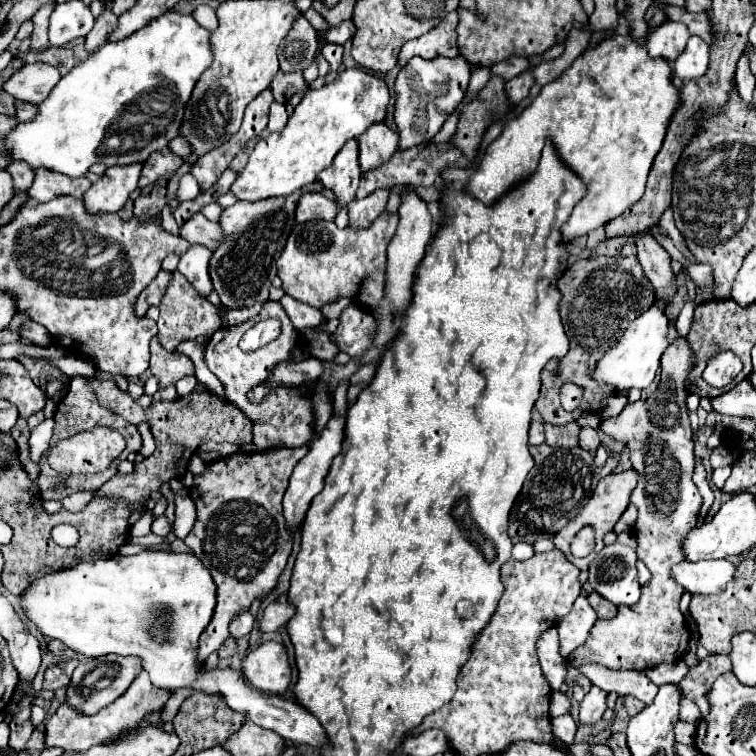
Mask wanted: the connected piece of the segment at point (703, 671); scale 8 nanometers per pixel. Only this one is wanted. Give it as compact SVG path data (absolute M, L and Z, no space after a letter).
M709 655L705 659L701 659L699 665L689 669L687 677L679 683L681 691L685 697L689 697L697 703L697 707L701 709L703 715L707 715L709 713L707 693L709 693L711 685L715 683L715 679L727 671L731 671L729 655Z

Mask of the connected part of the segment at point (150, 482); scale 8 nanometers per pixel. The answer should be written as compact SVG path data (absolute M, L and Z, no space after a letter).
M89 377L89 385L93 389L93 393L97 395L99 403L121 415L125 421L129 423L147 423L157 449L148 458L134 466L131 475L115 475L113 479L109 479L99 491L97 495L101 497L125 497L125 501L129 501L131 505L141 501L141 499L149 499L151 493L159 491L163 483L167 483L171 477L181 477L187 469L189 459L195 455L199 441L203 439L213 439L213 441L229 441L229 443L251 443L253 437L253 423L247 419L247 415L237 409L233 403L217 397L215 393L189 393L185 397L177 397L175 401L159 401L159 405L149 405L149 407L141 407L128 392L121 391L113 381L109 379L99 379L99 377Z

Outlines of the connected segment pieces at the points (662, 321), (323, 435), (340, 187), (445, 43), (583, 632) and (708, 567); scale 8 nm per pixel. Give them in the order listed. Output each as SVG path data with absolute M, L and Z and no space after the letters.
M653 305L639 319L629 323L629 327L621 335L621 343L613 343L605 351L605 355L597 361L595 369L591 371L591 377L593 381L597 381L597 385L611 385L615 391L627 391L633 387L645 389L655 379L665 349L667 349L667 317Z
M333 415L333 419L329 419L329 423L319 433L319 437L311 443L309 453L293 469L293 475L289 479L289 489L285 491L285 497L283 497L283 515L285 515L285 523L287 523L287 529L291 531L291 535L295 535L297 533L297 527L303 523L305 513L307 513L307 509L311 505L311 499L317 493L321 493L321 489L325 485L323 483L325 481L325 475L327 475L333 459L341 451L343 437L345 437L345 415Z
M349 139L343 147L341 153L333 159L329 169L321 171L317 181L325 187L331 189L335 195L337 207L347 207L355 199L355 191L361 181L361 169L357 165L357 141Z
M451 11L437 27L433 27L429 33L407 41L401 47L399 53L399 67L405 67L411 57L423 57L423 59L435 59L435 57L457 57L457 11Z
M577 597L571 613L557 621L561 657L567 657L569 653L573 653L573 649L577 649L577 645L581 645L581 641L585 641L589 629L593 627L593 621L597 621L597 613L593 613L587 597Z
M717 559L717 561L697 561L697 563L677 563L673 565L673 579L683 587L687 589L689 593L717 593L721 591L729 577L733 577L733 569L735 569L735 563L727 561L727 559Z

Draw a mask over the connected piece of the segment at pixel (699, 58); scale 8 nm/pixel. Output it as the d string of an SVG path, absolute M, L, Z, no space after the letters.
M691 35L685 51L675 59L673 69L677 77L689 81L705 75L707 63L709 63L709 45L701 37Z

